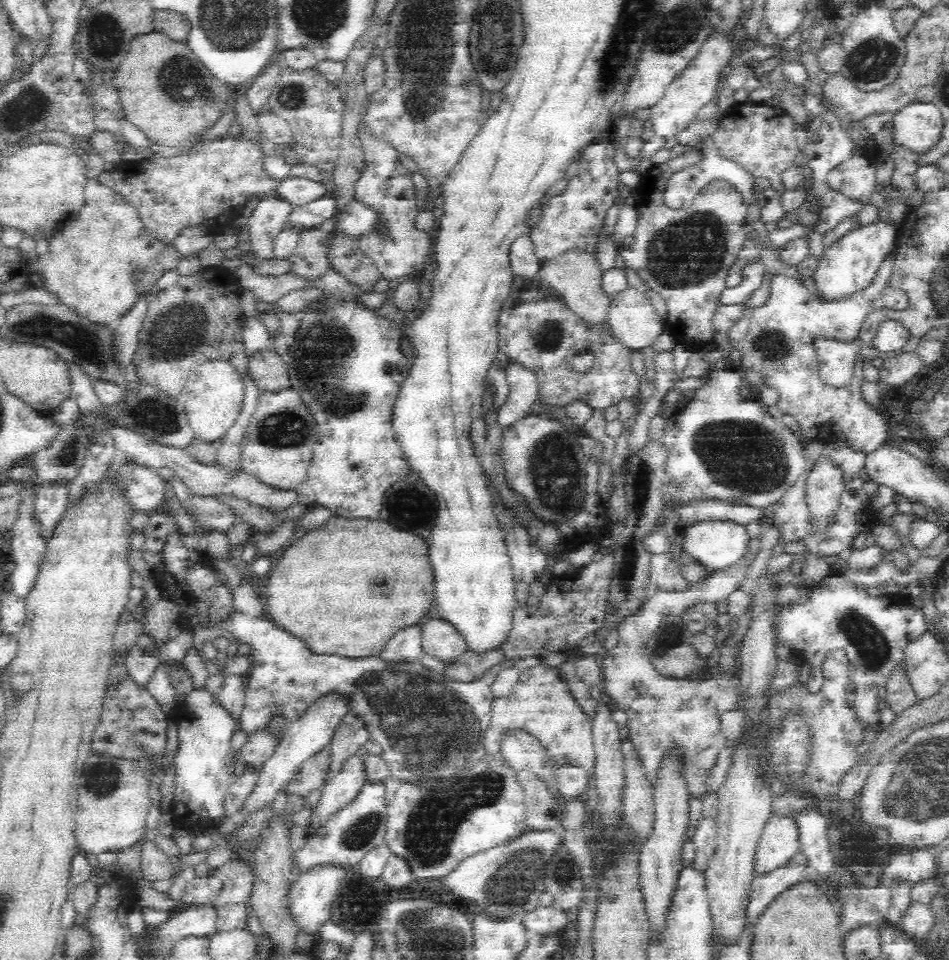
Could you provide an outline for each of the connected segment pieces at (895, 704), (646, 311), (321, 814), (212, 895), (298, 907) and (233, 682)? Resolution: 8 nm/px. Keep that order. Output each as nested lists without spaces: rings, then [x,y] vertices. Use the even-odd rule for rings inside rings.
[[[896,666],[893,674],[888,678],[885,690],[887,693],[886,701],[888,701],[890,709],[894,711],[894,715],[900,715],[918,702],[904,666]]]
[[[626,288],[611,298],[606,314],[605,329],[609,334],[632,351],[651,348],[658,337],[663,334],[664,322],[656,313],[647,293],[634,288]]]
[[[360,755],[350,756],[341,769],[324,784],[320,802],[313,807],[308,825],[311,834],[316,835],[326,822],[342,807],[358,796],[360,789],[368,782],[366,765]]]
[[[232,860],[224,863],[220,868],[211,871],[205,877],[197,877],[195,868],[188,866],[183,868],[178,880],[172,884],[170,892],[166,893],[169,898],[188,905],[210,905],[217,910],[225,904],[238,904],[248,902],[253,889],[253,876],[251,865],[243,860]]]
[[[339,864],[315,866],[291,883],[290,892],[288,893],[289,907],[299,929],[306,934],[317,937],[319,928],[330,920],[332,902],[339,895],[340,883],[349,869]]]
[[[228,675],[224,680],[220,694],[216,697],[219,706],[234,720],[234,731],[240,730],[240,714],[242,714],[244,707],[246,688],[245,676]]]

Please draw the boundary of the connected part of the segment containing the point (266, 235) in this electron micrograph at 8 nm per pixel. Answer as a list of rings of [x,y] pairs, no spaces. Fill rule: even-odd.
[[[274,194],[266,195],[250,218],[249,242],[252,260],[270,260],[273,256],[274,240],[287,224],[293,207]]]

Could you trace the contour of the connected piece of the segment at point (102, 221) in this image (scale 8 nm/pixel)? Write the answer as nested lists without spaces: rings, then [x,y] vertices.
[[[96,177],[87,180],[85,188],[84,208],[78,212],[76,220],[70,226],[66,226],[48,240],[50,246],[30,266],[30,273],[38,272],[44,278],[45,287],[42,289],[56,297],[57,304],[70,307],[76,315],[94,325],[110,327],[116,319],[122,318],[140,297],[148,296],[155,288],[157,280],[166,272],[176,269],[182,259],[173,246],[164,245],[145,232],[138,212],[125,202],[120,194],[100,184]]]

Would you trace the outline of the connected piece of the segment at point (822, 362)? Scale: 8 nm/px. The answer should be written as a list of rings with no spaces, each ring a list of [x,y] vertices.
[[[870,312],[870,314],[864,318],[864,322],[862,323],[856,341],[838,342],[828,338],[820,338],[820,336],[816,336],[816,338],[814,338],[814,351],[816,352],[819,359],[818,375],[820,375],[822,382],[838,388],[848,386],[852,378],[852,368],[854,368],[856,363],[872,363],[872,361],[876,358],[883,360],[892,358],[893,354],[878,352],[878,350],[875,350],[875,347],[873,346],[873,341],[876,337],[878,327],[882,322],[884,322],[883,314],[884,312],[880,314],[878,313],[878,315],[875,317],[875,312]]]

